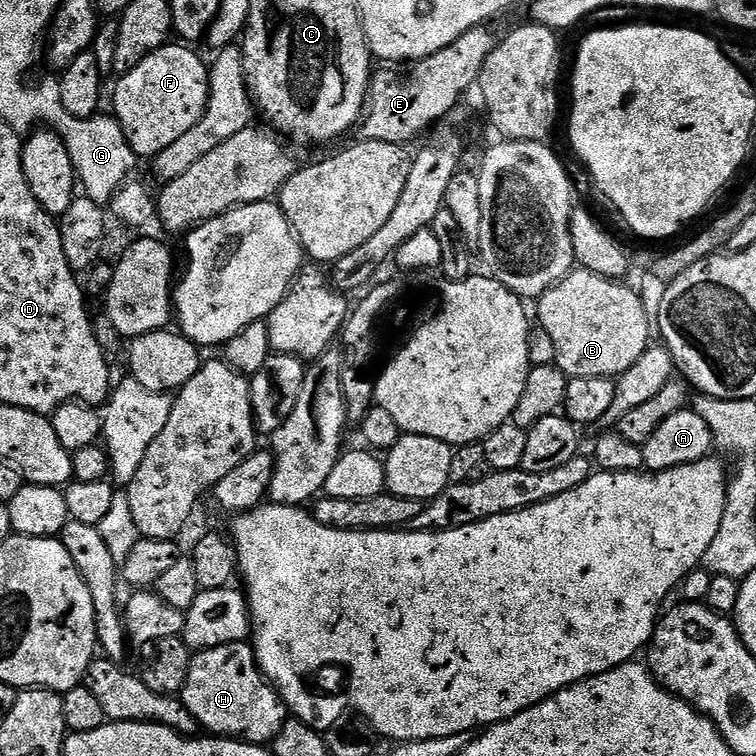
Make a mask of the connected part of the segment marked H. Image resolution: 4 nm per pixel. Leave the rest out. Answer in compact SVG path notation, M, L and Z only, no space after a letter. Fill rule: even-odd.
M248 642L214 646L205 652L195 653L192 657L190 674L186 678L182 699L186 710L190 710L190 714L194 714L194 718L200 723L201 729L205 733L216 738L243 740L245 744L271 745L278 730L282 730L284 723L290 719L290 713L284 705L284 700L260 671L256 661L255 647Z

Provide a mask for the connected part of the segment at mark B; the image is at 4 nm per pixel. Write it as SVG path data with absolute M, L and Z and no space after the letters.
M574 270L562 283L539 297L539 327L550 336L556 351L556 367L570 378L602 378L610 376L618 378L650 347L648 340L648 324L650 328L650 312L644 309L644 300L632 288L627 288L620 280L608 280L587 270Z

